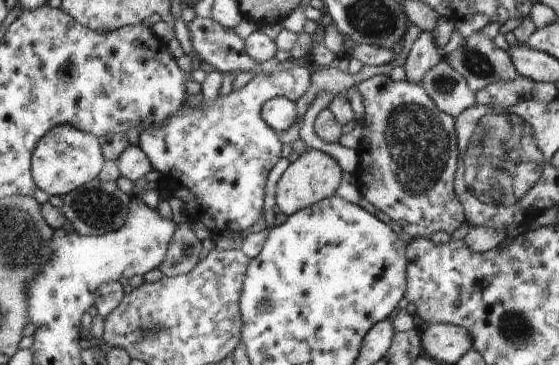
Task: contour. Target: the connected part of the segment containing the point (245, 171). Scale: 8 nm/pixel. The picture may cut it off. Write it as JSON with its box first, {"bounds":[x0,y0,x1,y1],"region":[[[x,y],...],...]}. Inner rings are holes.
{"bounds":[138,65,312,234],"region":[[[295,65],[277,73],[254,75],[245,87],[215,97],[211,103],[202,102],[197,107],[187,103],[187,107],[181,107],[179,113],[171,115],[165,123],[140,132],[138,146],[149,158],[152,169],[159,172],[161,180],[175,179],[182,185],[182,188],[173,191],[173,196],[183,201],[189,223],[201,223],[212,233],[219,234],[225,229],[241,233],[259,221],[265,201],[267,175],[281,159],[281,141],[262,117],[263,103],[274,97],[297,102],[311,89],[311,70],[312,66]]]}

